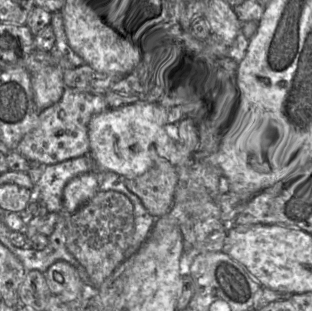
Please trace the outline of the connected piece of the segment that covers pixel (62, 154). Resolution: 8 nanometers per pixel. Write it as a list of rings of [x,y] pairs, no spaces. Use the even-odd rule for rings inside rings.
[[[65,87],[62,98],[57,103],[40,111],[38,124],[28,132],[16,150],[26,157],[31,164],[53,164],[70,157],[90,154],[88,125],[91,118],[110,109],[106,95],[79,91]]]

